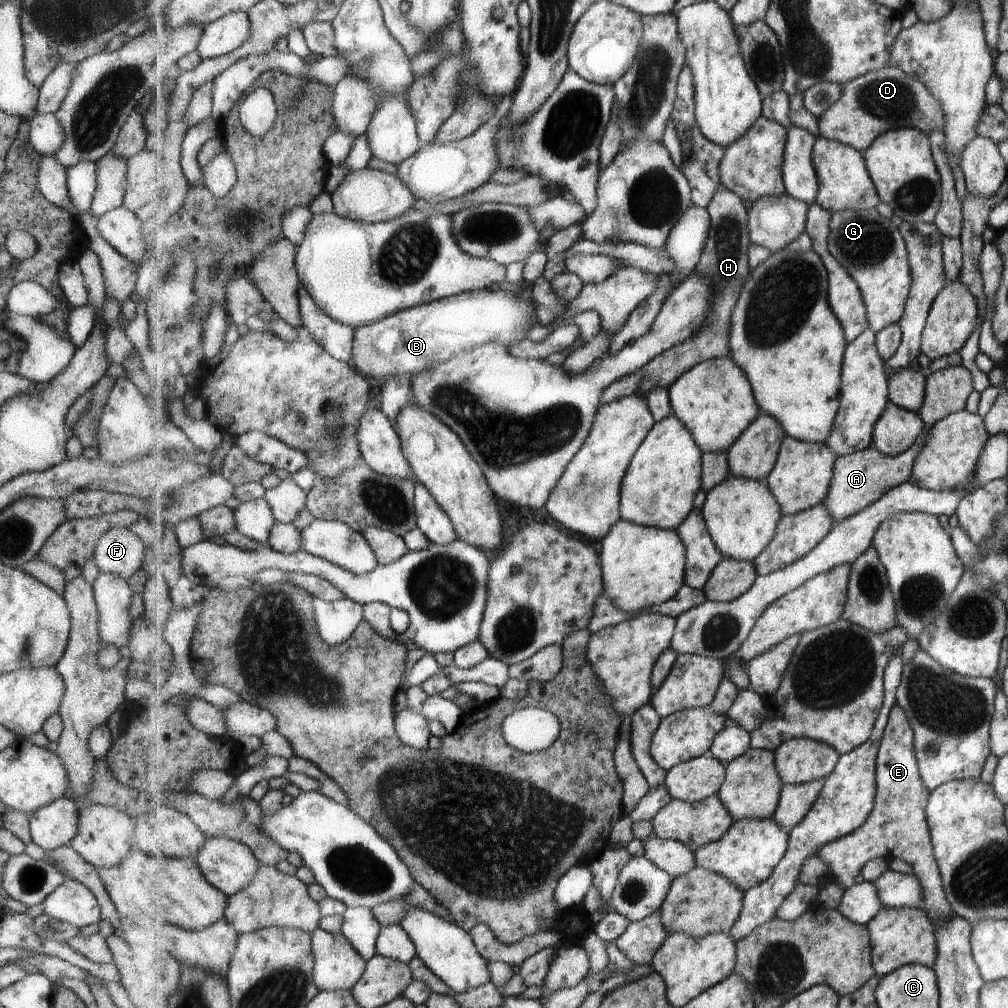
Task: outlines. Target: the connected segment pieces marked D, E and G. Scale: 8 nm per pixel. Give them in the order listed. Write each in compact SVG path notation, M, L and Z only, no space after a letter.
M898 67L881 68L881 70L872 71L865 76L861 76L853 82L847 82L843 85L843 96L839 102L835 102L826 114L820 117L820 136L838 141L846 146L853 147L855 150L865 153L871 149L871 146L883 134L899 128L915 128L925 134L930 135L933 130L943 130L943 108L939 98L931 92L931 88L909 74L906 74Z
M895 704L891 710L888 724L880 744L878 752L878 768L877 768L877 783L878 793L876 804L871 816L859 830L849 836L838 839L837 841L825 844L821 848L819 854L820 858L830 865L828 874L835 882L838 882L842 887L849 888L857 882L857 876L863 872L865 867L871 860L877 858L900 858L907 864L911 865L914 875L919 880L924 891L925 905L924 910L934 922L934 926L939 928L943 926L951 916L955 916L955 912L951 910L950 903L947 902L945 896L946 892L943 891L943 878L942 872L939 869L937 858L935 858L935 844L934 839L931 837L931 828L929 820L927 819L927 806L931 796L931 790L925 786L921 772L919 772L919 758L915 754L915 732L913 726L905 714L905 710Z
M877 209L837 212L833 215L830 226L829 249L831 254L839 260L839 264L847 268L847 272L859 284L859 288L863 292L863 300L867 306L870 330L878 334L881 330L902 321L906 314L907 302L911 296L911 288L913 288L913 274L911 274L907 244L899 231L899 227L897 228L889 218L879 214Z

